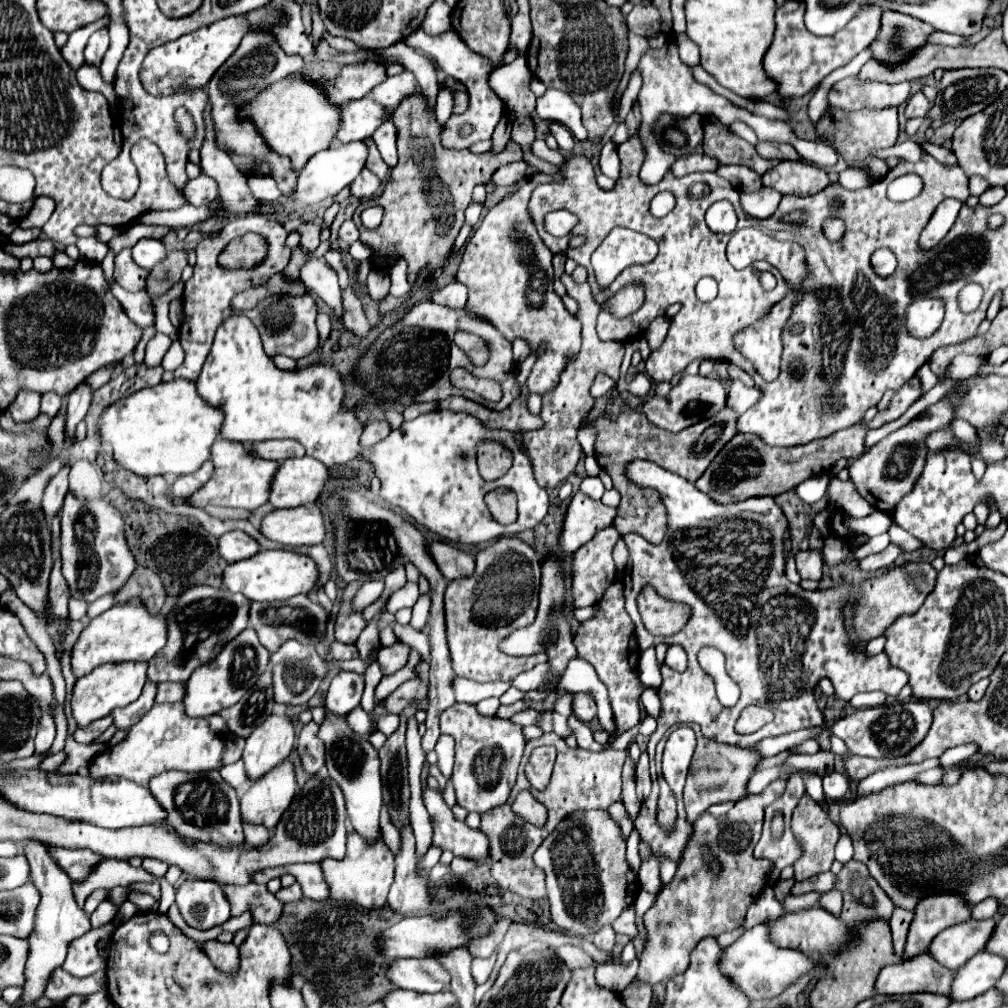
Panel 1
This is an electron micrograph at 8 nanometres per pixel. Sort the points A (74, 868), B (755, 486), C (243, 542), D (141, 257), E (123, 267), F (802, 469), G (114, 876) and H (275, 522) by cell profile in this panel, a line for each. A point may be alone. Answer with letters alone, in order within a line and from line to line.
A
B F
C
D
E
G
H

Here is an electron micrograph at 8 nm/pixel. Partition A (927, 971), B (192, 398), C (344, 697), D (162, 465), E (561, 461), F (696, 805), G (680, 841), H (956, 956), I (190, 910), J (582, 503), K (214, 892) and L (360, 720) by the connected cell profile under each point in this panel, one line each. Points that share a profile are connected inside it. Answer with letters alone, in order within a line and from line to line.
A
B D
C
E
F
G
H
I K
J
L

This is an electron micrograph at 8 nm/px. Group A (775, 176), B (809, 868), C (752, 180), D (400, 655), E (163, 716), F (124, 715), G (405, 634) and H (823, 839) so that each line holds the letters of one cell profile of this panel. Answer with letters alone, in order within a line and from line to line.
A
B H
C
D
E
F
G

